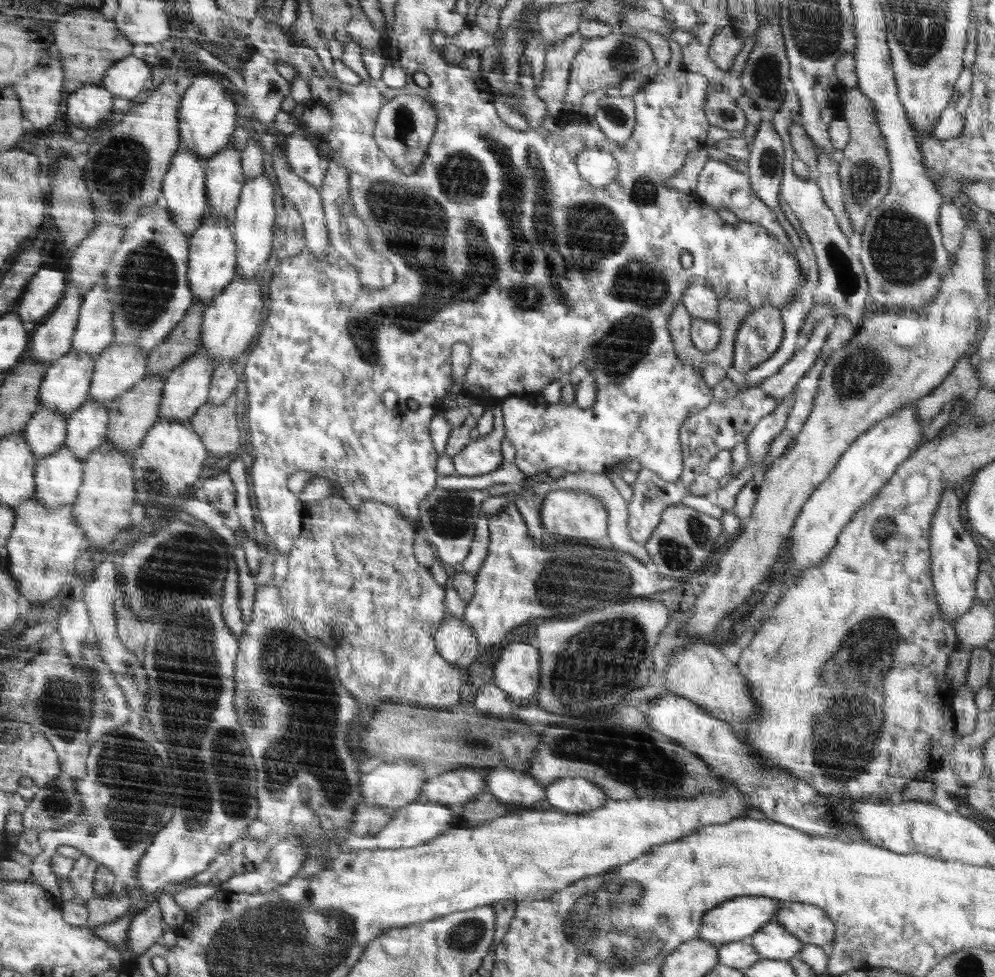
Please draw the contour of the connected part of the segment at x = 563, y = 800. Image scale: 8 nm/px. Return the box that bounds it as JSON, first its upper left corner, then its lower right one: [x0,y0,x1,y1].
[546,777,607,813]

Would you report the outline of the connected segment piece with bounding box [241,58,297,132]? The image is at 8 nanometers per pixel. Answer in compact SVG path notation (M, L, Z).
M256 58L246 61L241 70L246 92L243 98L251 102L253 113L267 131L273 131L273 122L280 109L292 112L296 101L289 99L290 82L282 78L271 61Z

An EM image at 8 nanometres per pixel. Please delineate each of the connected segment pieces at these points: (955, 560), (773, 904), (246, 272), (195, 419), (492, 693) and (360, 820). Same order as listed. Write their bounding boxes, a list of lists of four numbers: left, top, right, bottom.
[[930,490,978,620],[697,896,781,945],[232,171,274,278],[188,405,240,456],[474,684,517,719],[350,802,397,838]]

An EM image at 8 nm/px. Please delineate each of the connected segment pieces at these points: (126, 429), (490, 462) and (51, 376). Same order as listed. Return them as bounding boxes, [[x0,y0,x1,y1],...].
[[108,375,167,451],[453,408,506,476],[42,350,99,418]]

